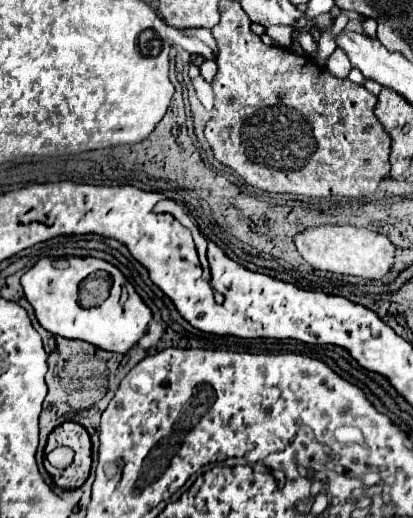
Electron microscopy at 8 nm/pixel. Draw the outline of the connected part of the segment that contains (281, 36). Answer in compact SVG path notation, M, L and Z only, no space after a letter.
M269 26L267 30L265 30L265 34L269 34L271 38L273 38L273 42L279 42L281 46L285 46L285 48L289 48L291 44L293 44L293 40L291 40L291 32L293 32L293 28L285 28L285 26Z

